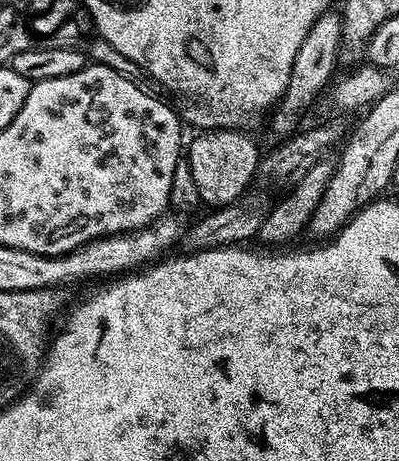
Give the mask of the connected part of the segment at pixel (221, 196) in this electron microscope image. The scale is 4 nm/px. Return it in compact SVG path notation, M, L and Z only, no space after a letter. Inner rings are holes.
M241 128L236 129L207 129L199 132L198 137L189 138L188 144L184 149L184 160L188 163L188 167L192 171L192 180L196 183L196 191L198 192L198 200L206 207L221 207L233 205L243 196L242 193L246 187L258 177L258 166L260 160L260 152L258 153L258 145L249 137L248 134L242 133Z

